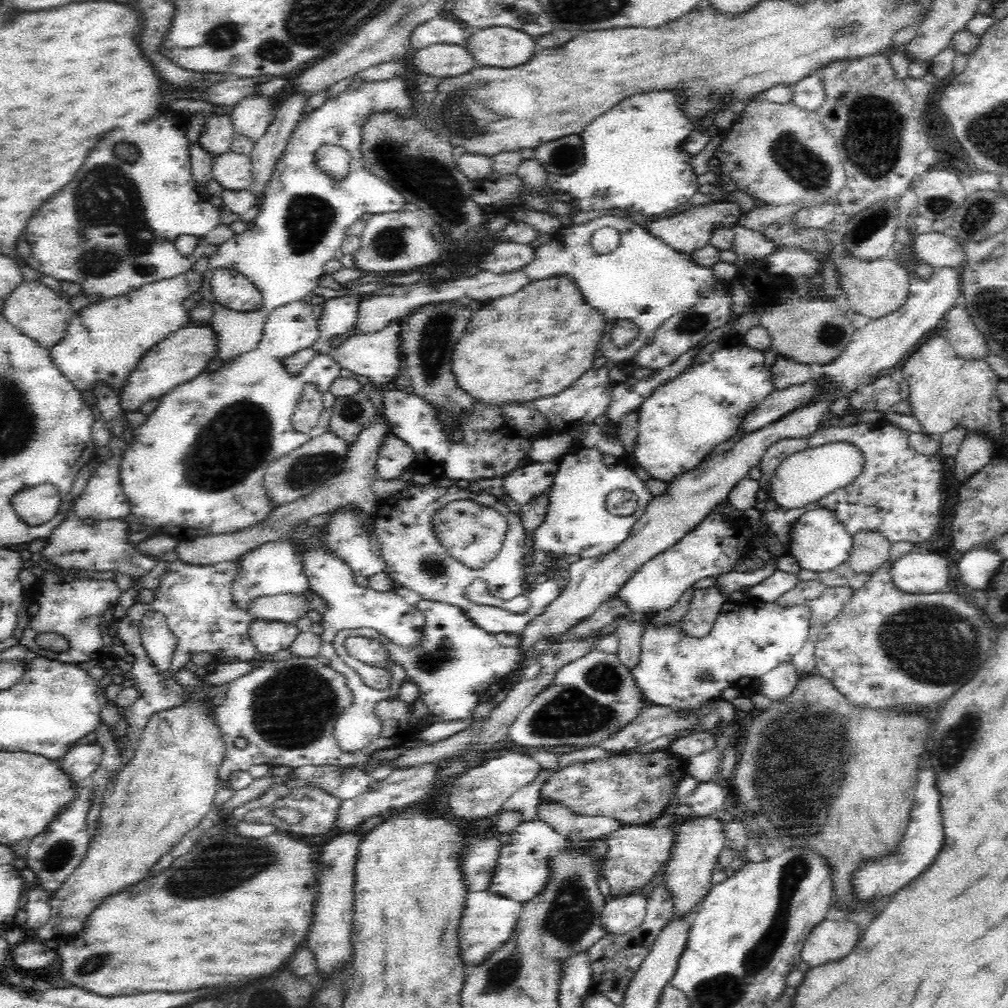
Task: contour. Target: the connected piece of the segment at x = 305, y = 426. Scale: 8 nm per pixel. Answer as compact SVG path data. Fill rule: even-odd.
M308 384L303 388L303 395L300 398L299 406L296 407L291 416L293 430L300 434L310 432L317 425L323 404L320 394L313 384Z

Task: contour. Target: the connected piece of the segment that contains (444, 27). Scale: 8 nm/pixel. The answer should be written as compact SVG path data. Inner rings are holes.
M441 15L419 24L410 35L411 48L418 50L431 44L464 44L464 30L452 22L454 18Z

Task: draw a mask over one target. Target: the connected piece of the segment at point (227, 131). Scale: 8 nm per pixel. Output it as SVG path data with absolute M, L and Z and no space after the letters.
M210 114L199 136L199 142L206 151L216 156L232 148L237 131L230 114Z

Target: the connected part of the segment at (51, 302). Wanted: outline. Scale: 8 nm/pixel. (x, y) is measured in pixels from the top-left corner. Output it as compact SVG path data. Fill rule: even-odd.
M23 280L18 288L6 296L3 313L6 320L21 334L36 341L41 347L51 349L67 336L67 328L75 308L74 302L66 301L61 294L43 283Z

